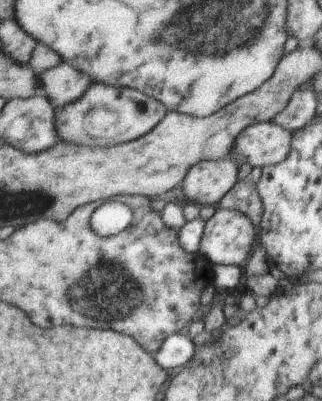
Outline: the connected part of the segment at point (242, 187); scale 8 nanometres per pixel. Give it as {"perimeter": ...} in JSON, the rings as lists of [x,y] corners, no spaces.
{"perimeter":[[[250,176],[243,181],[238,181],[236,185],[224,195],[224,198],[216,207],[243,212],[252,221],[252,224],[258,231],[263,210],[255,185],[256,184],[251,181]]]}

